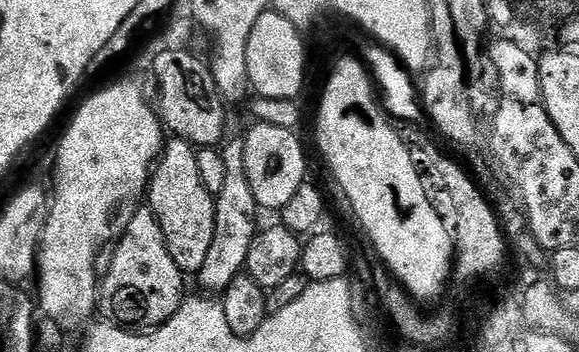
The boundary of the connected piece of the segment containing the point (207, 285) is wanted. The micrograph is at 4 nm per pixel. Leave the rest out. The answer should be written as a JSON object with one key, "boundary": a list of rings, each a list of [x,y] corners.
{"boundary":[[[241,137],[232,138],[225,143],[222,150],[226,175],[224,188],[220,188],[214,200],[216,232],[212,232],[212,245],[209,246],[208,256],[204,259],[204,268],[200,268],[196,276],[196,282],[206,289],[203,291],[214,296],[225,294],[228,284],[232,284],[232,280],[236,280],[236,276],[246,270],[249,249],[252,248],[253,240],[260,231],[258,225],[260,207],[256,196],[252,196],[252,184],[248,184],[248,172],[244,172],[244,144]]]}

